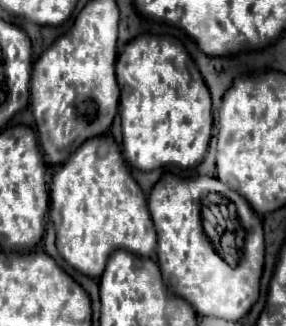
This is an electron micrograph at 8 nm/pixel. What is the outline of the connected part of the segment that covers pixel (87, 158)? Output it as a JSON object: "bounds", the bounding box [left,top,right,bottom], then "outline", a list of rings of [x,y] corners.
{"bounds":[51,135,157,279],"outline":[[[111,135],[87,139],[53,175],[51,181],[51,221],[57,231],[61,257],[93,279],[99,279],[107,257],[115,249],[129,249],[149,257],[157,243],[157,233],[149,217],[147,199],[131,177],[123,155]]]}

